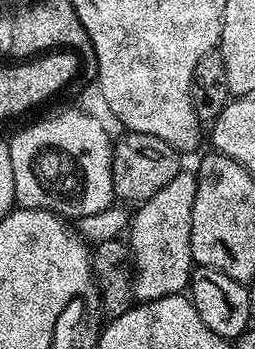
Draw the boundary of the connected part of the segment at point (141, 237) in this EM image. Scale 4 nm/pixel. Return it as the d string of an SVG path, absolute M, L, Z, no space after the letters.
M183 170L151 198L147 198L131 216L127 243L133 257L133 295L138 301L176 296L188 289L194 270L191 254L191 210L195 206L197 178Z

